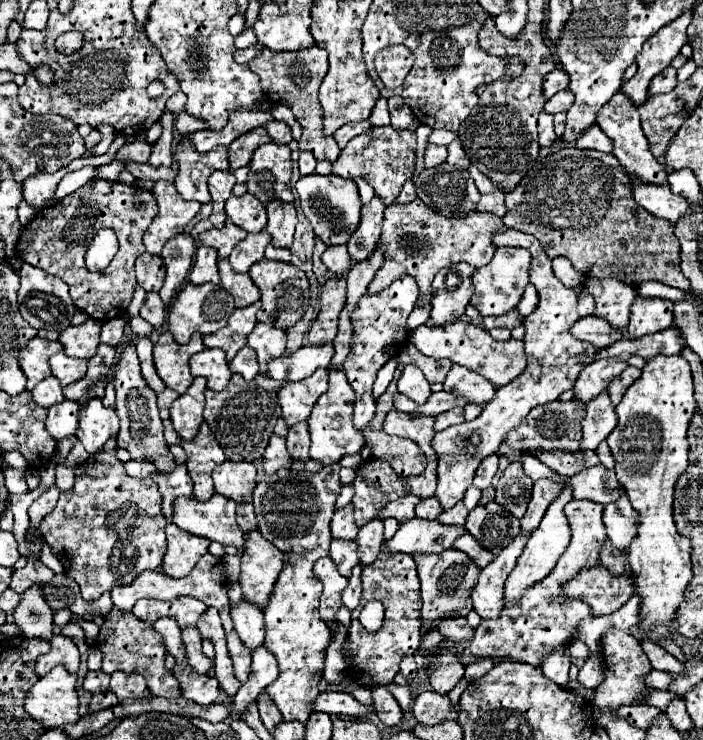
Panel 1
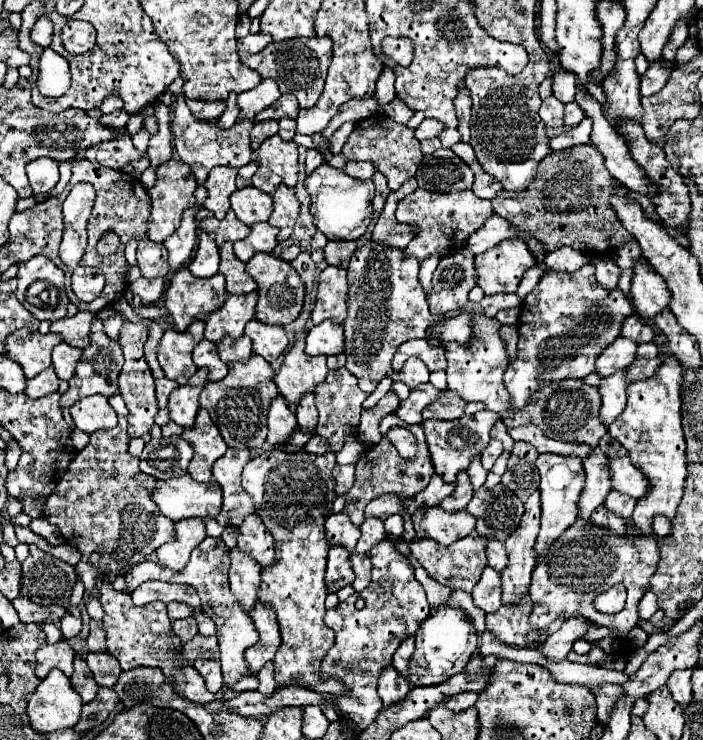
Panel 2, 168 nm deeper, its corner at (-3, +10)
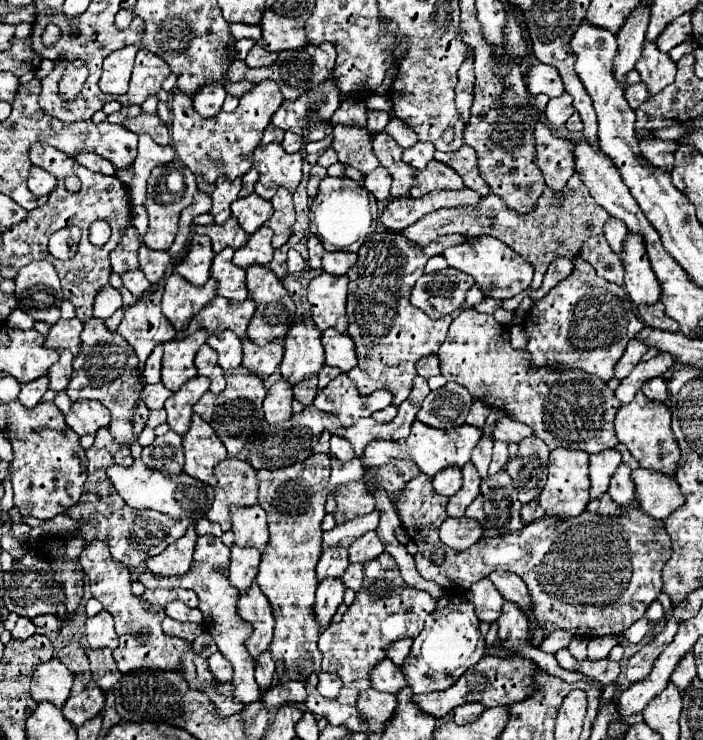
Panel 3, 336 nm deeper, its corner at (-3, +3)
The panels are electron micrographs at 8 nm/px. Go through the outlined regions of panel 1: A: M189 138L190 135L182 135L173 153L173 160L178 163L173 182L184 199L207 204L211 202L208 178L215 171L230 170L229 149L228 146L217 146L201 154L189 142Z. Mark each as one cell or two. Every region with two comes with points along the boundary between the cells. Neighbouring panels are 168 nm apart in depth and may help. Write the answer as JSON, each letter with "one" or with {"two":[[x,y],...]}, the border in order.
{"A":"one"}

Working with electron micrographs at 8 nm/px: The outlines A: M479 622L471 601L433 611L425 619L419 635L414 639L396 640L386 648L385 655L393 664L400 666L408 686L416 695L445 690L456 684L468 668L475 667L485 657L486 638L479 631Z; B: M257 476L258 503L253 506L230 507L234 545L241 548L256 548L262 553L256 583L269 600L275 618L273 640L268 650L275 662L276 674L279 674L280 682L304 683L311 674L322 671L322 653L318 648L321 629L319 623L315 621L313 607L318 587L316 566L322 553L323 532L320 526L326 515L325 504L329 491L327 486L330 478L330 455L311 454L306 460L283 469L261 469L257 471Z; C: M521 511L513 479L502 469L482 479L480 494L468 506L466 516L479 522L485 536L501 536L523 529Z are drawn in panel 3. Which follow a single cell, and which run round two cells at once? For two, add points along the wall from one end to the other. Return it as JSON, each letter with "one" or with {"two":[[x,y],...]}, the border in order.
{"A":{"two":[[413,639],[408,654],[400,666]]},"B":{"two":[[258,502],[265,512],[268,531],[268,539],[263,553]]},"C":"one"}

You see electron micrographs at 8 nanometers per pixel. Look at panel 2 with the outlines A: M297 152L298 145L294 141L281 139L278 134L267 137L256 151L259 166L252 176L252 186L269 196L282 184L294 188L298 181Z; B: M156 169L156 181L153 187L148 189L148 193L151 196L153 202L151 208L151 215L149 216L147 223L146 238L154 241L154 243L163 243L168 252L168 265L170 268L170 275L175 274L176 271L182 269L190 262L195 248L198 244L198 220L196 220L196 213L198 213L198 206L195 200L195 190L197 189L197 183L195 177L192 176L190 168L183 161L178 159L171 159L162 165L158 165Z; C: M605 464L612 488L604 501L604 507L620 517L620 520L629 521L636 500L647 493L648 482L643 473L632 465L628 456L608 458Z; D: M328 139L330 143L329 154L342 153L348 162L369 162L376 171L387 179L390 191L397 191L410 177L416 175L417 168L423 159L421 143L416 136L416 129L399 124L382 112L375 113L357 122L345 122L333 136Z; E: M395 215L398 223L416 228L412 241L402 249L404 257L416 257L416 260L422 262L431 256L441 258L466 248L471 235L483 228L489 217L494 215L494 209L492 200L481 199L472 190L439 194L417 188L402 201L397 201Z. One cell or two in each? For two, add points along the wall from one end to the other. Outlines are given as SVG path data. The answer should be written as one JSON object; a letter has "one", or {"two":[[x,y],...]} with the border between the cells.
{"A":"one","B":{"two":[[196,206],[188,207],[181,214],[176,229],[162,242]]},"C":{"two":[[611,488],[615,488],[635,500]]},"D":{"two":[[356,124],[343,143],[340,152]]},"E":"one"}

